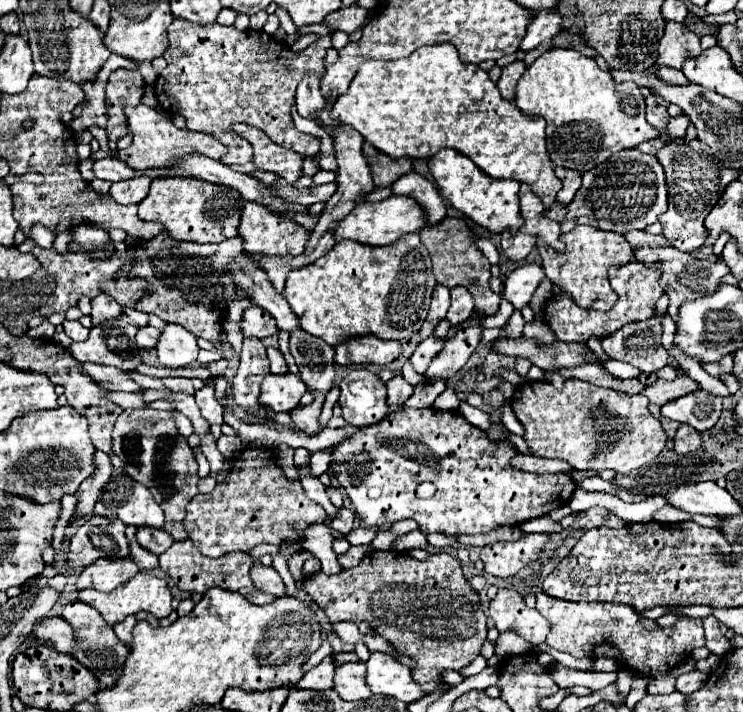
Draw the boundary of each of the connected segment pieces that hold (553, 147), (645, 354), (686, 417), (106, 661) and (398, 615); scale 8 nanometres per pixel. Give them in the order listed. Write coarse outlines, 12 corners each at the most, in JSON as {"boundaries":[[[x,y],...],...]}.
{"boundaries":[[[548,50],[514,102],[578,172],[660,136],[634,82]],[[662,318],[630,322],[602,340],[604,352],[640,372],[670,362]],[[696,390],[666,402],[670,420],[704,432],[718,422],[722,398]],[[80,600],[64,606],[78,648],[70,656],[100,688],[120,678],[128,646]],[[372,550],[308,576],[330,624],[368,622],[434,692],[486,642],[450,554]]]}

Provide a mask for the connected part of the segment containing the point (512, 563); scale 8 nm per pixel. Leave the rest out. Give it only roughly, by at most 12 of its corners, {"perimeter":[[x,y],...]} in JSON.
{"perimeter":[[548,534],[482,548],[488,574],[508,578],[538,560]]}

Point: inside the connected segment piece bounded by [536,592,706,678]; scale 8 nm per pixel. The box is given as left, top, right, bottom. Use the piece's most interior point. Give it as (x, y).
(584, 629)

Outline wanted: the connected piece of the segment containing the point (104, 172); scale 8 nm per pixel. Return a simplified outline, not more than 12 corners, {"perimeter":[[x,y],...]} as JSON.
{"perimeter":[[102,158],[94,162],[100,180],[120,182],[140,174],[128,170],[122,160]]}

